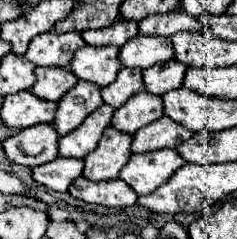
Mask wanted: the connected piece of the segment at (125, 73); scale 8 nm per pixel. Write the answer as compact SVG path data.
M120 68L116 82L102 88L102 98L112 108L120 108L132 94L138 94L144 90L142 70L136 72L134 68Z

